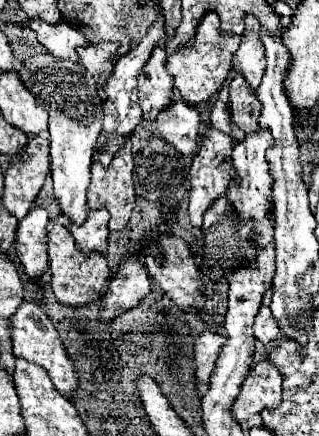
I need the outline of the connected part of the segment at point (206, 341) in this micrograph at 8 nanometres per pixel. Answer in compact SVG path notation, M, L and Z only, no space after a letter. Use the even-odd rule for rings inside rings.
M204 330L196 342L194 342L194 362L196 362L196 380L198 384L206 390L208 382L210 382L210 374L216 366L218 354L222 350L222 344L226 342L224 336L220 334L212 334L208 330Z

